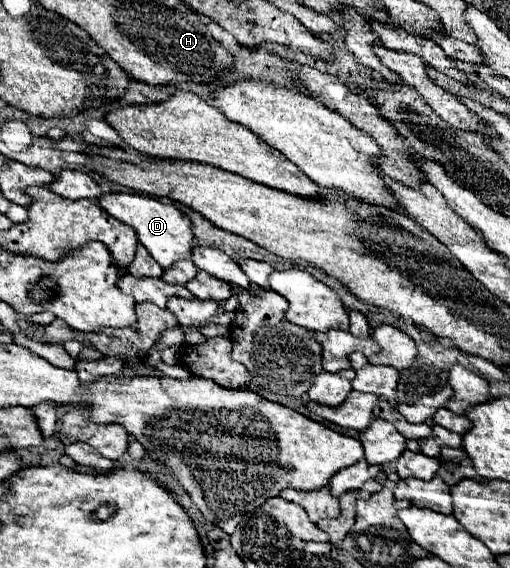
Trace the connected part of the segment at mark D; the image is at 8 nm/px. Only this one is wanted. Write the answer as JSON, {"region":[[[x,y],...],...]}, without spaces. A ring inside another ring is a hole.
{"region":[[[105,193],[103,197],[97,197],[95,201],[111,217],[131,225],[137,233],[137,241],[151,253],[151,257],[161,267],[167,269],[179,259],[191,259],[191,249],[195,245],[191,221],[173,203],[161,203],[159,199],[153,199],[141,193]]]}

